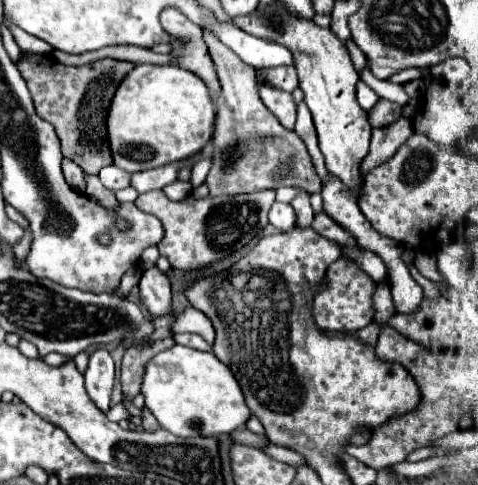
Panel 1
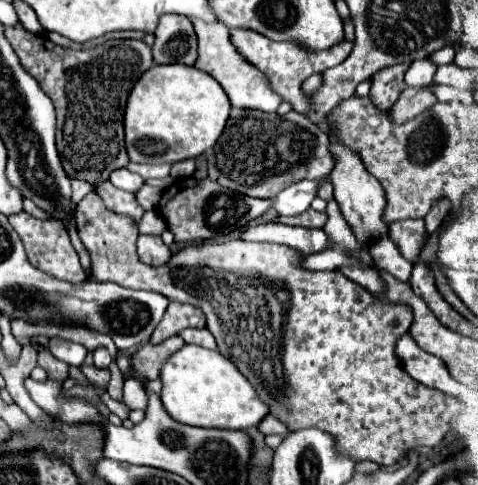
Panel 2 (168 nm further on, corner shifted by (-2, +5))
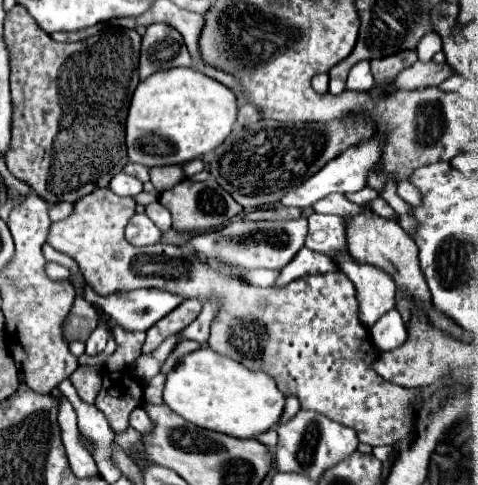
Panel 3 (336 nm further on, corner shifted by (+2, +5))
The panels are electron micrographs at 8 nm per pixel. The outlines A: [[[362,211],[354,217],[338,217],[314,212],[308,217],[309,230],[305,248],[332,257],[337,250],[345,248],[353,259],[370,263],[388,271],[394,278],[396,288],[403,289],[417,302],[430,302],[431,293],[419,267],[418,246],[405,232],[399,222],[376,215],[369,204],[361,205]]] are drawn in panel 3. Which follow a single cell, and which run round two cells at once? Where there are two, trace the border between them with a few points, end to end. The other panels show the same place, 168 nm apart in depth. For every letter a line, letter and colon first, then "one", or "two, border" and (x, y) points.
A: two, border (343, 218), (345, 233), (346, 248)

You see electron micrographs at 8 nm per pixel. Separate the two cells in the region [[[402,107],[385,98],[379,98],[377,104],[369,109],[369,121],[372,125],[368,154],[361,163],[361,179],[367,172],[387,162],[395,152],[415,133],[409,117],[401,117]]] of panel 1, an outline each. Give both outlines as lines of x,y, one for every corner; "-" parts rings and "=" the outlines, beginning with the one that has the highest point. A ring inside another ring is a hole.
379,98
377,104
369,109
369,121
373,129
386,128
401,117
402,107
385,98
=
400,117
394,124
386,125
386,128
372,129
368,154
361,163
361,179
365,179
371,169
395,156
395,152
414,133
413,123
409,117

